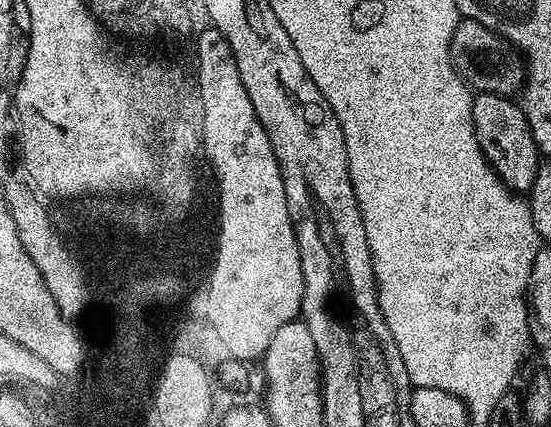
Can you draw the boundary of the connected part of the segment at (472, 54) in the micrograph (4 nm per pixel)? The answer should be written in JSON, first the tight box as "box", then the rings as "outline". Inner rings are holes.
{"box":[450,18,526,96],"outline":[[[464,18],[456,25],[454,36],[450,40],[450,56],[452,67],[456,69],[460,79],[473,91],[505,96],[516,96],[523,91],[526,77],[523,57],[515,46],[511,46],[496,31],[474,20]]]}

